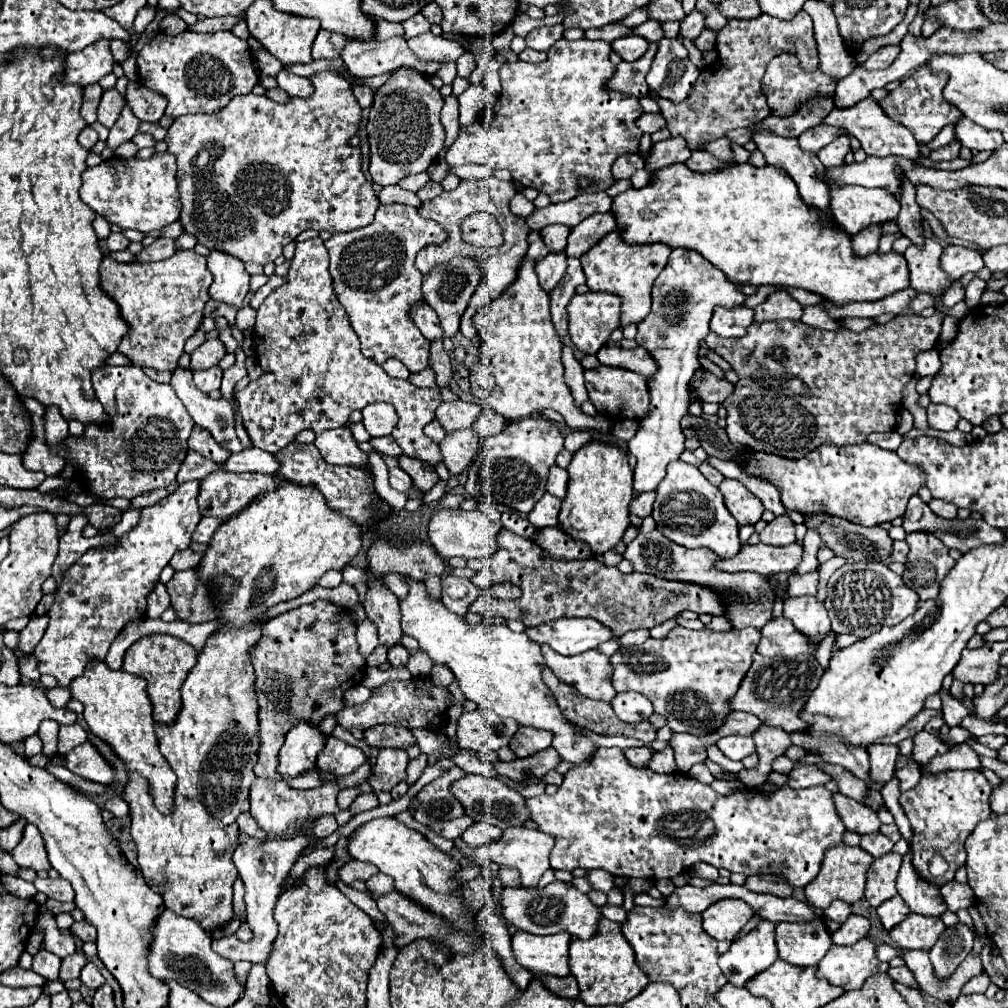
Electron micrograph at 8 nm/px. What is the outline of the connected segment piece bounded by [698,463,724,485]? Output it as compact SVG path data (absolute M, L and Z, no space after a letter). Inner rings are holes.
M702 463L698 469L712 485L720 485L720 481L724 481L724 475L718 469L714 469L712 465L708 465L708 463Z

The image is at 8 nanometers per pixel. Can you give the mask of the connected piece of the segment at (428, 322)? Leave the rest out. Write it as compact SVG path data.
M418 303L412 307L412 319L416 321L416 327L422 331L422 335L428 341L442 339L444 331L440 329L440 321L436 317L436 311L428 303Z

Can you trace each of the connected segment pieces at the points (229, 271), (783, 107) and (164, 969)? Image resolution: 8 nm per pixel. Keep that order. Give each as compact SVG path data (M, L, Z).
M212 249L208 255L208 269L214 275L214 283L210 285L212 299L240 309L250 287L250 275L244 263L224 251Z
M782 53L782 55L774 57L768 63L766 75L762 77L762 89L764 89L764 95L768 99L770 111L772 111L772 115L778 115L778 117L786 117L786 115L798 113L798 109L806 101L812 101L816 97L834 97L836 83L838 81L834 77L824 75L820 69L804 71L794 53Z
M168 909L158 917L154 927L154 943L148 955L150 973L164 981L176 981L194 993L198 993L206 1003L220 1005L220 1007L232 1007L240 993L244 991L244 985L238 981L234 973L234 965L212 951L212 937L192 919L180 917Z

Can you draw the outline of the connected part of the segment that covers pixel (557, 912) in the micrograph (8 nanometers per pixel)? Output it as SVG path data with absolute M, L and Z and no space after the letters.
M552 881L544 889L528 889L528 887L506 887L500 899L502 917L512 923L516 929L534 933L534 935L554 935L560 931L568 931L578 939L590 939L598 931L598 923L602 919L600 907L596 907L588 895L578 891L572 883Z

